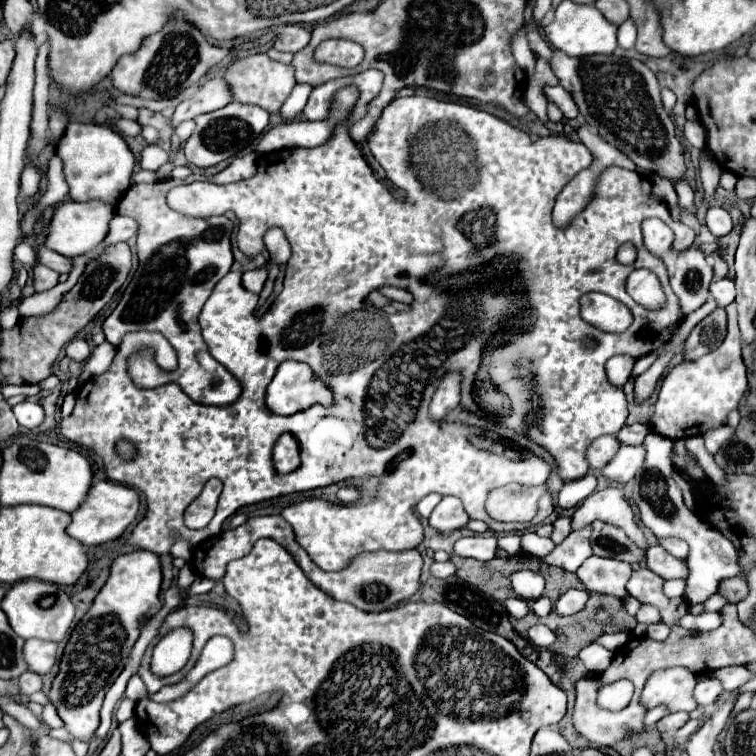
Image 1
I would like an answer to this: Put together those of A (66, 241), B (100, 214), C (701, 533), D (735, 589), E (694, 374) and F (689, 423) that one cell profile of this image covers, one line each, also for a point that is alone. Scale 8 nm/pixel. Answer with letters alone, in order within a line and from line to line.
A B
C
D
E F

